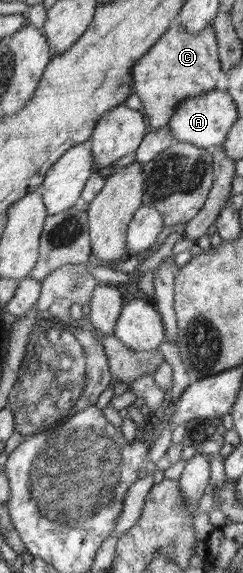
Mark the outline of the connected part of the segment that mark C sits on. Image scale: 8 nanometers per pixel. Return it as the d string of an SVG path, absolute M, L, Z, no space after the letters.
M176 21L154 44L131 68L133 92L137 93L143 103L140 111L145 113L147 124L151 130L168 127L171 114L176 110L180 101L216 89L218 76L223 73L212 25L205 27L202 32L192 34Z

